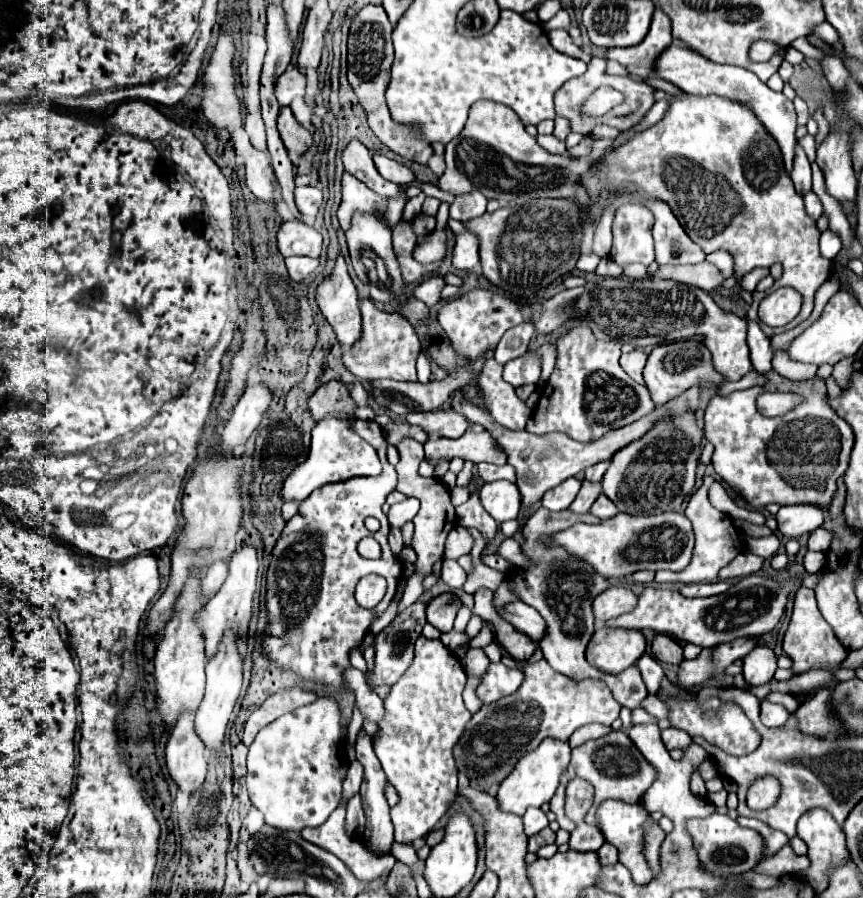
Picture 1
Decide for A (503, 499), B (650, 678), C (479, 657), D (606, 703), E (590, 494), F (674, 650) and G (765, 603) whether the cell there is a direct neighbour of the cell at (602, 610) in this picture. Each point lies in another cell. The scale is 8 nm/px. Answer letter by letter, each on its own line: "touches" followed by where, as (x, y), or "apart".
A: apart
B: apart
C: apart
D: apart
E: apart
F: apart
G: touches (626, 611)

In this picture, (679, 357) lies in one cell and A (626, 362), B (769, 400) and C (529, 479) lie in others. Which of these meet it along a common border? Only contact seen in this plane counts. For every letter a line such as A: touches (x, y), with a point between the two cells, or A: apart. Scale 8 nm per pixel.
A: touches (644, 367)
B: apart
C: touches (679, 394)

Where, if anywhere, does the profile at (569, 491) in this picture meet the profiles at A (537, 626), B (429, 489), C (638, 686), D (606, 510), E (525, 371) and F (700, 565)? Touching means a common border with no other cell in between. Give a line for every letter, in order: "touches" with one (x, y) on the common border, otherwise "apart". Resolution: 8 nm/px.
A: apart
B: apart
C: touches (554, 511)
D: apart
E: apart
F: apart

